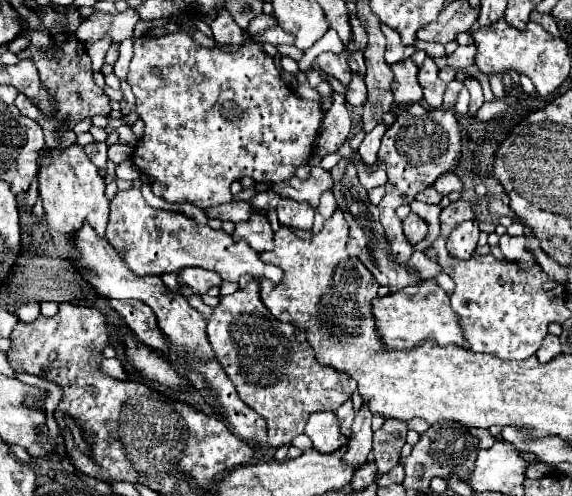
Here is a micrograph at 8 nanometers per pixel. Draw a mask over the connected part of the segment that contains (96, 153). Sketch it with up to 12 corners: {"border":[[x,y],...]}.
{"border":[[107,143],[84,146],[84,152],[98,169],[107,166]]}

